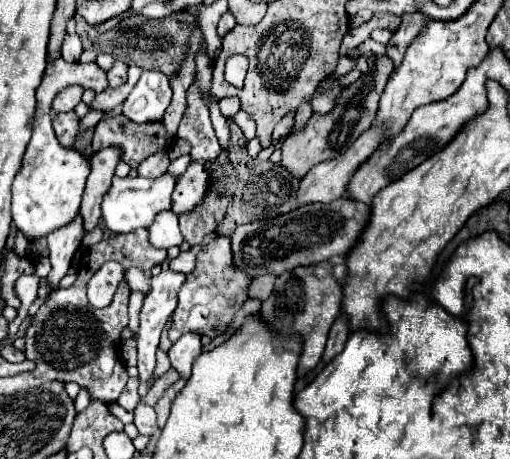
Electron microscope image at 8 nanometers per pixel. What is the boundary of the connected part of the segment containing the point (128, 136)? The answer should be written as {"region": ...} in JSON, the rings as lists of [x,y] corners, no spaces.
{"region":[[[105,115],[93,135],[93,149],[105,149],[117,145],[123,149],[123,161],[131,167],[139,167],[143,159],[157,153],[165,145],[163,123],[135,123],[123,115]]]}

